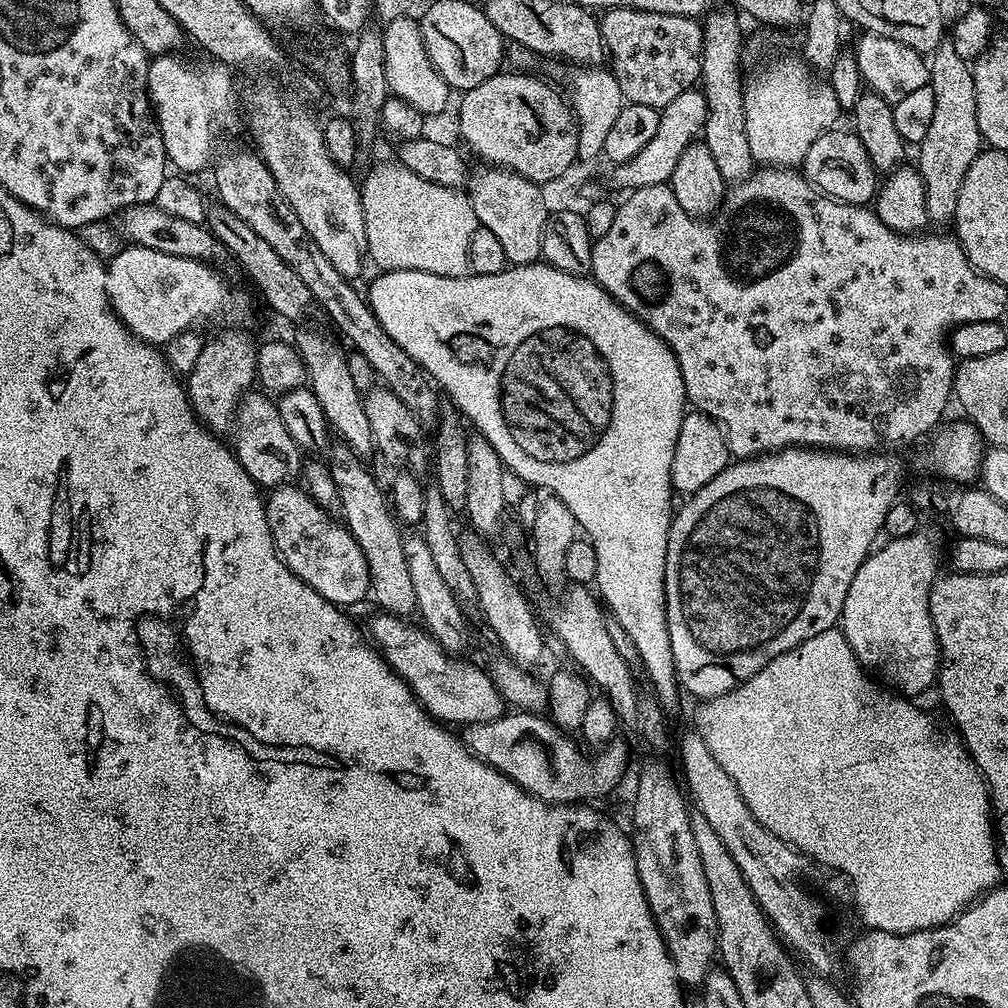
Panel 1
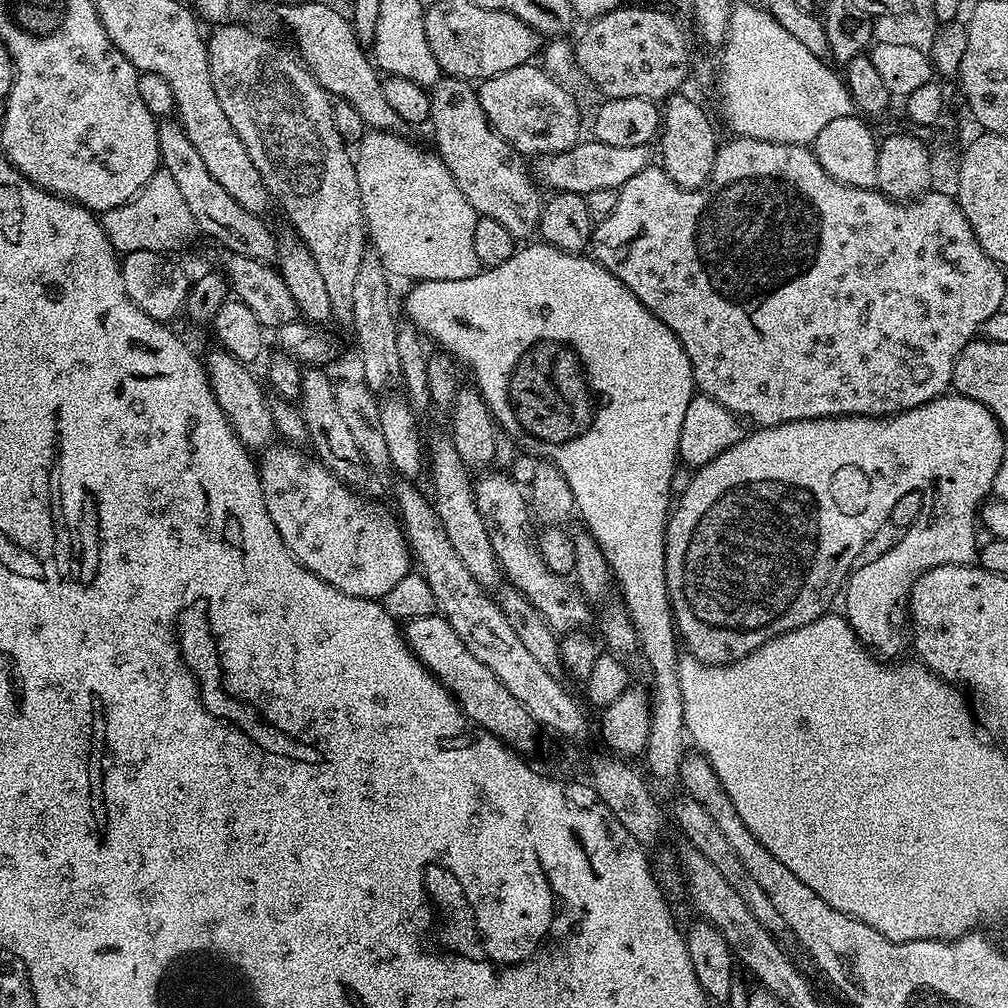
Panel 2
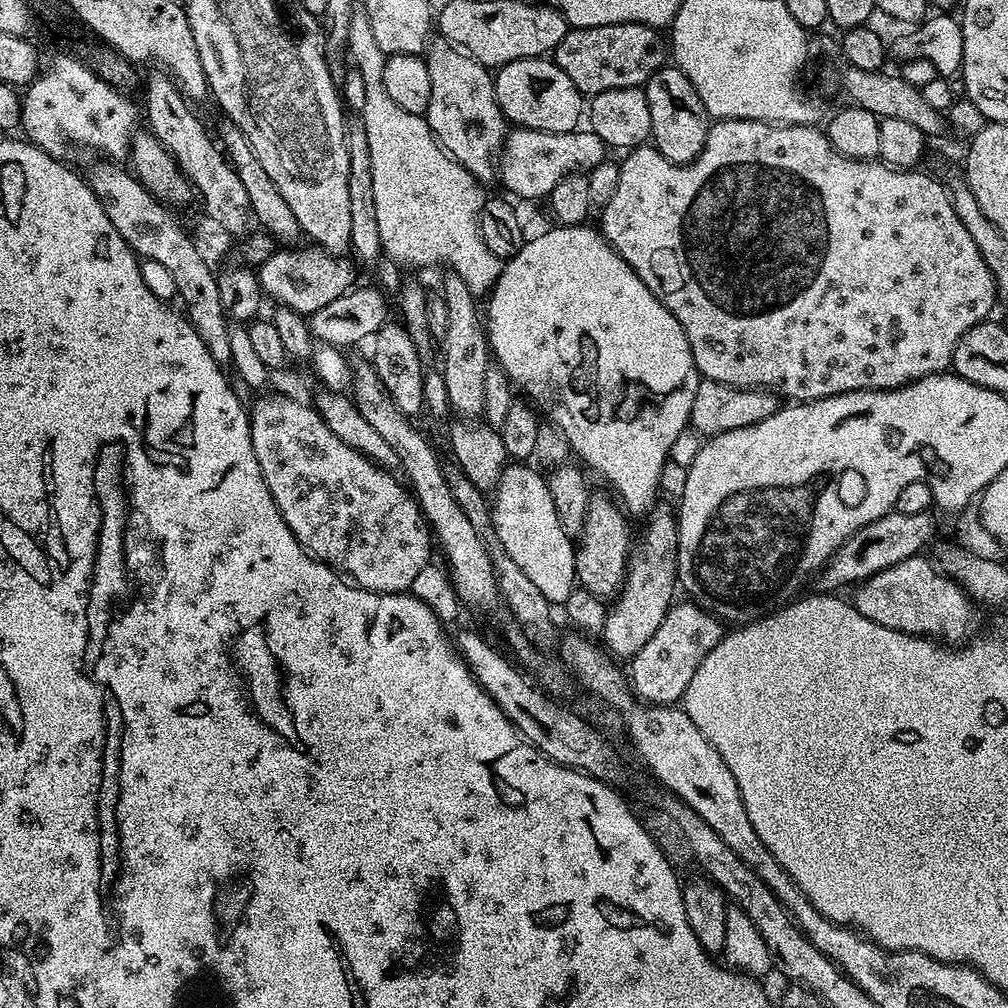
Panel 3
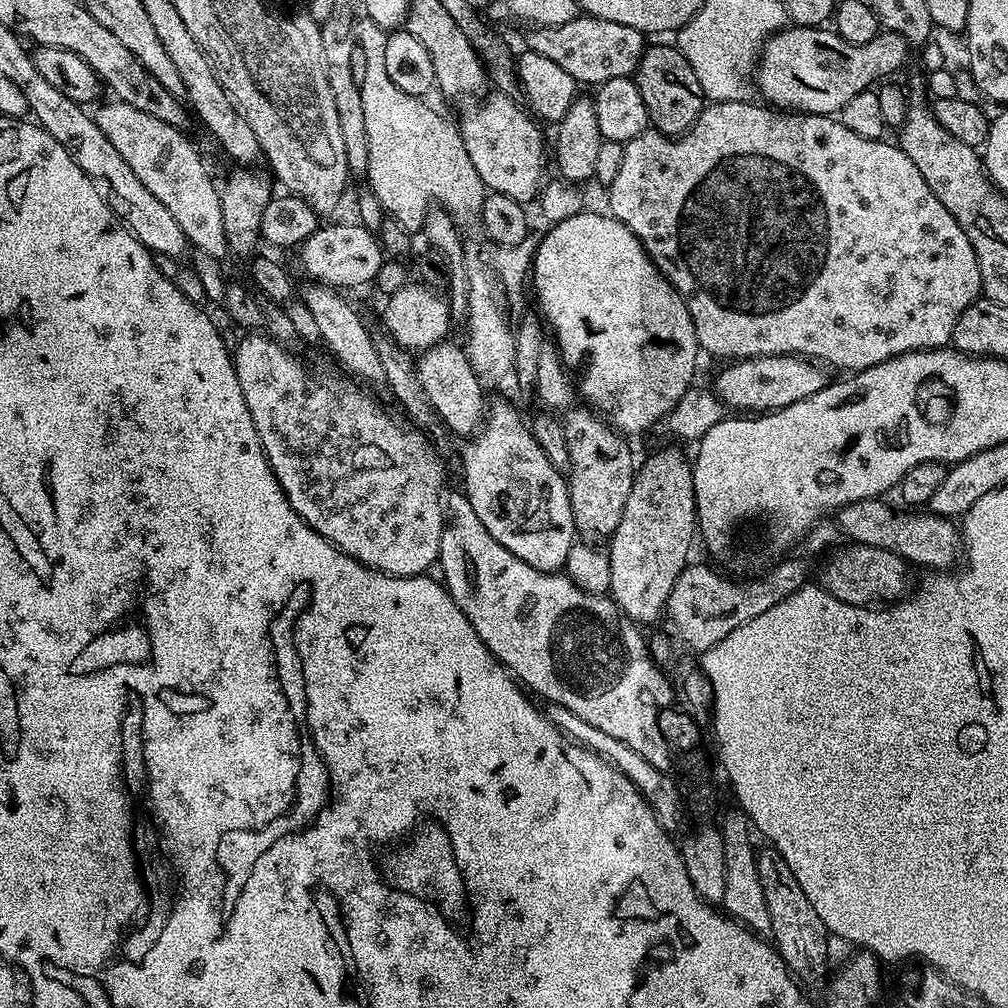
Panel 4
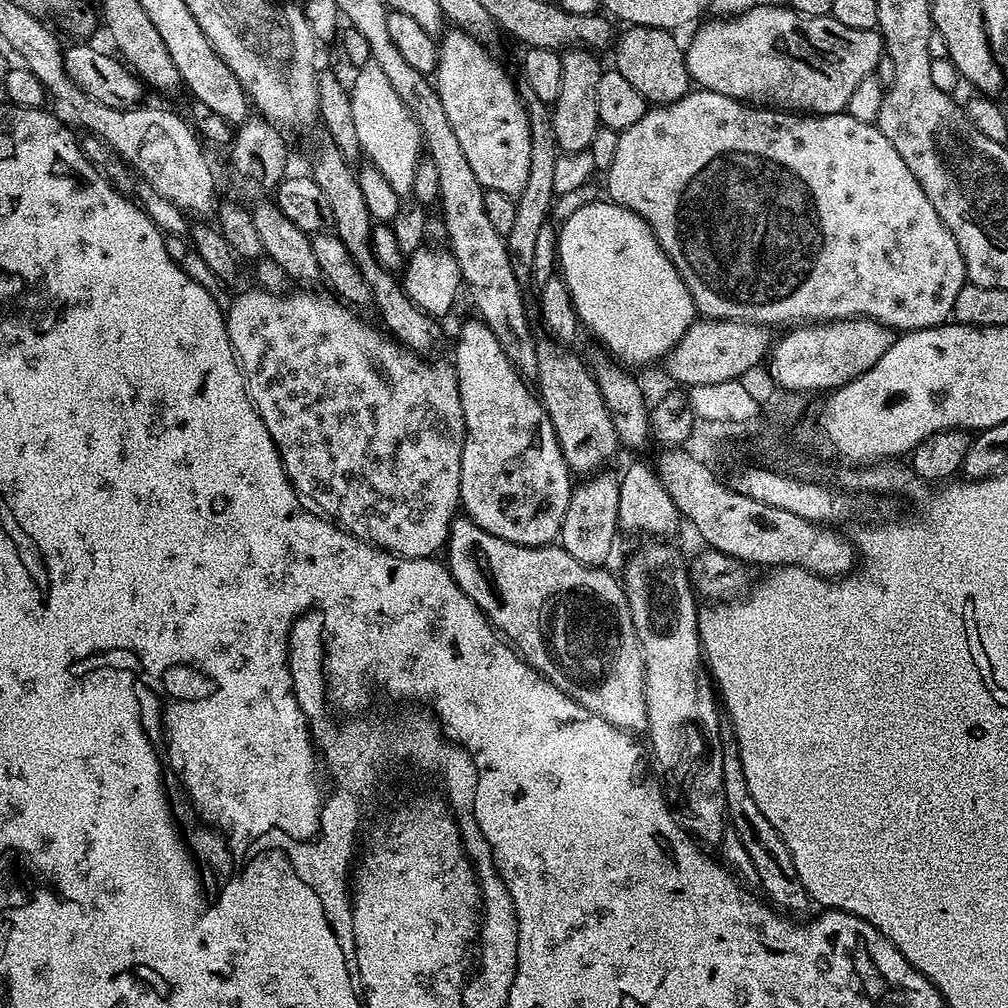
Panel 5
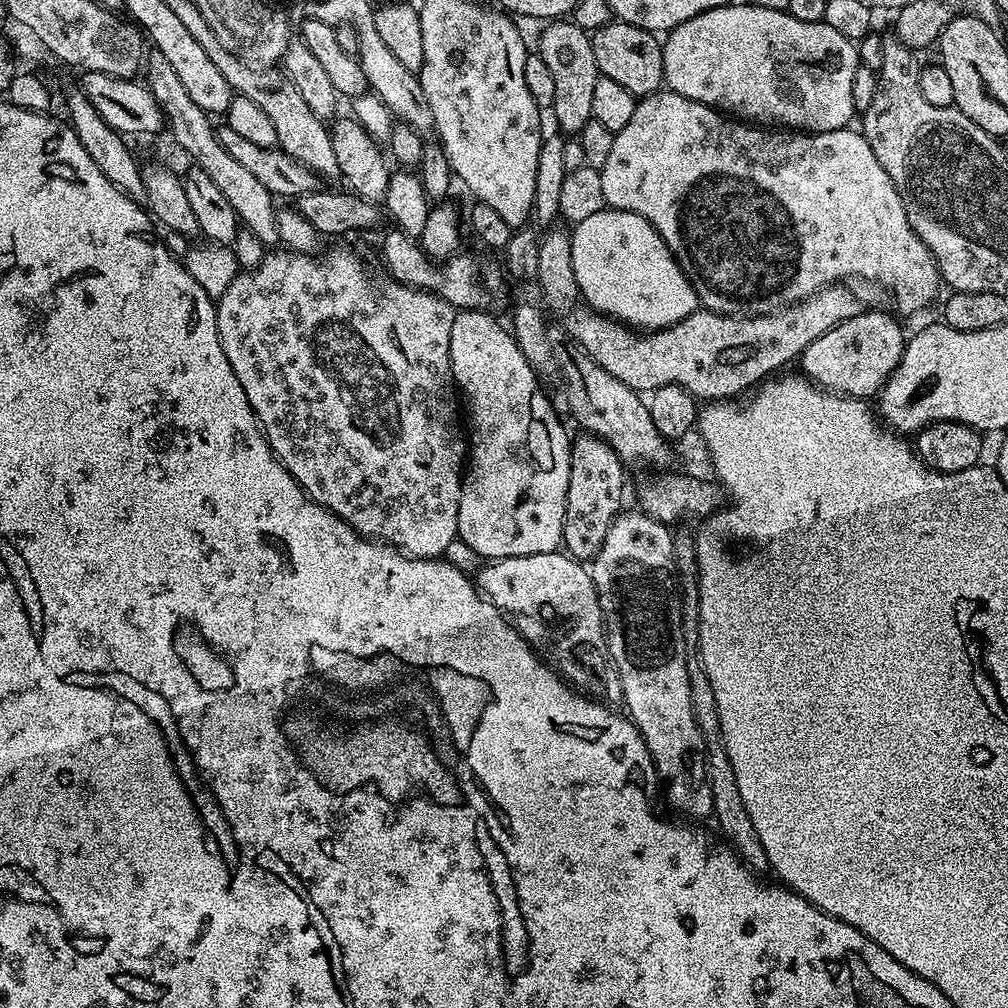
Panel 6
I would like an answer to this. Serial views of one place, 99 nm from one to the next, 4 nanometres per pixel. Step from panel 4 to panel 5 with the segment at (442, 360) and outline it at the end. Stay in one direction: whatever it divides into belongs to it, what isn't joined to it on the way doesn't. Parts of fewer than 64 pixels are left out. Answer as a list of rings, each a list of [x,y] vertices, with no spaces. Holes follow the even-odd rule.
[[[325,138],[316,148],[316,154],[312,158],[312,170],[310,176],[315,184],[326,194],[332,215],[331,227],[335,235],[345,244],[349,255],[352,256],[357,270],[365,279],[372,295],[372,303],[375,310],[380,311],[384,319],[383,327],[405,348],[411,348],[417,354],[425,354],[436,344],[437,321],[428,313],[422,311],[404,293],[404,285],[399,279],[396,280],[391,271],[383,268],[377,261],[372,249],[372,226],[373,218],[368,213],[366,201],[359,189],[357,173],[353,171],[347,160],[344,160],[340,146],[336,145],[331,138]]]

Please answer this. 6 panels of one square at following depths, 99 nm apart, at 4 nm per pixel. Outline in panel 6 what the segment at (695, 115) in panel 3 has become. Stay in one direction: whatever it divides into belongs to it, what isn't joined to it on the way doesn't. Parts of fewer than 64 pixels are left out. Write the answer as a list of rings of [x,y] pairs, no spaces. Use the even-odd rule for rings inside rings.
[[[617,19],[595,29],[592,45],[600,67],[600,75],[622,82],[622,86],[630,89],[636,97],[643,98],[657,91],[664,84],[664,49],[657,33]]]

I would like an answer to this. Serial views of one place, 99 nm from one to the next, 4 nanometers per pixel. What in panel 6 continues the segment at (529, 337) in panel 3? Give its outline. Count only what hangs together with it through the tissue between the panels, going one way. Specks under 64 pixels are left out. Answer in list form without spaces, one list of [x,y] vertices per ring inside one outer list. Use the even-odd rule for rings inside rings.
[[[601,206],[588,218],[576,222],[571,235],[579,291],[593,309],[604,314],[620,312],[619,319],[632,326],[677,324],[697,311],[696,292],[676,265],[677,257],[656,227],[639,212]]]

